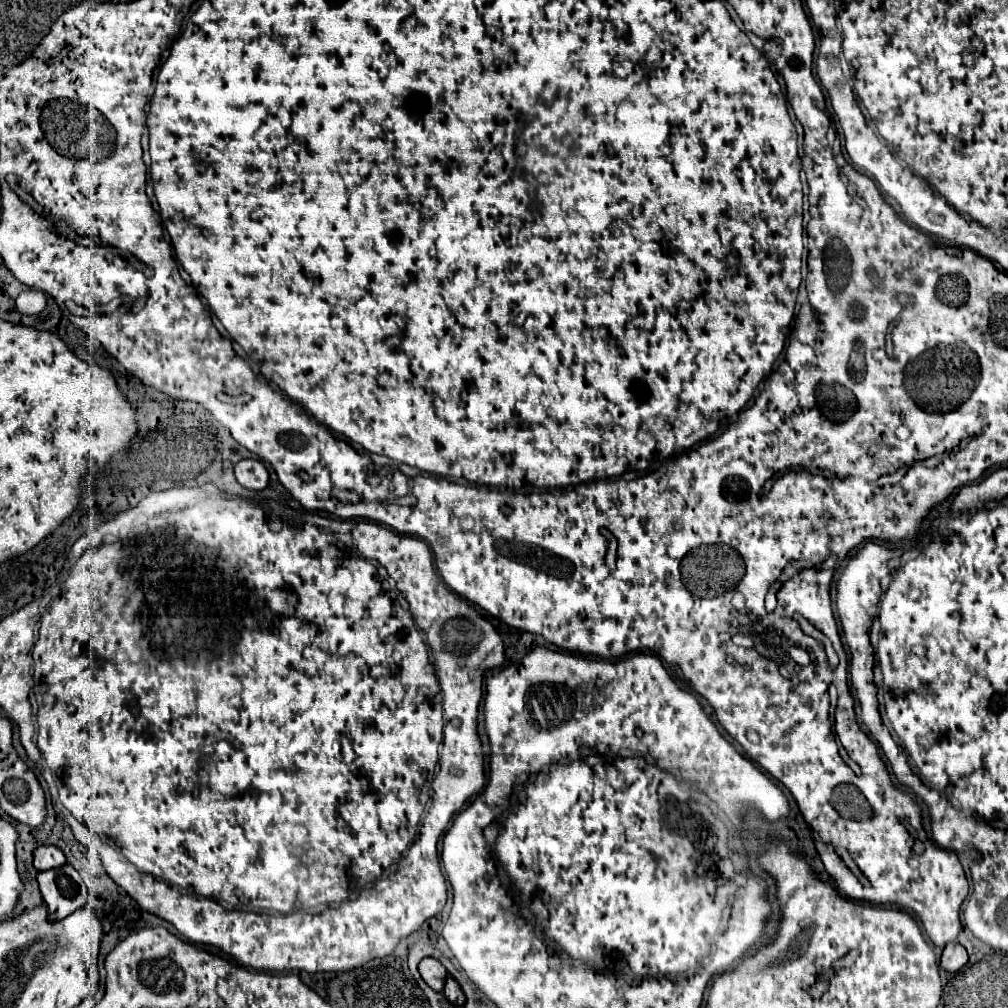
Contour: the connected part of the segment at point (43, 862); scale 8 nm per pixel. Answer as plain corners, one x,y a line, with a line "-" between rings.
40,845
40,847
34,849
34,867
38,871
60,867
64,863
66,863
64,853
58,847
54,847
54,845

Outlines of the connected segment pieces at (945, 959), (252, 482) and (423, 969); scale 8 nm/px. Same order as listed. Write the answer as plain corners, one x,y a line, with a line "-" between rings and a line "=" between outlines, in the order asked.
948,943
942,953
942,967
946,971
958,971
968,963
968,953
960,943
=
242,459
236,463
236,479
242,487
260,491
268,485
268,469
258,459
=
434,957
422,959
420,965
418,965
418,971
420,971
422,979
434,991
442,991
442,985
444,985
444,979
446,979
446,969
444,969
444,965
438,959
434,959

